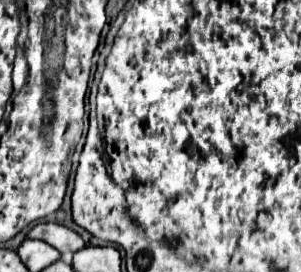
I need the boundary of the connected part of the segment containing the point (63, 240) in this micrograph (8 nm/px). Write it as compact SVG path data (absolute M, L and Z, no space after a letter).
M38 223L30 229L30 233L26 235L26 239L40 239L46 241L48 245L52 245L54 249L58 249L60 253L64 251L78 251L84 247L84 241L78 233L74 233L72 229L58 225L58 223Z

